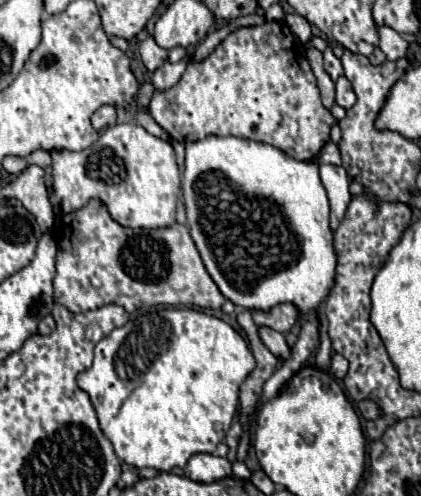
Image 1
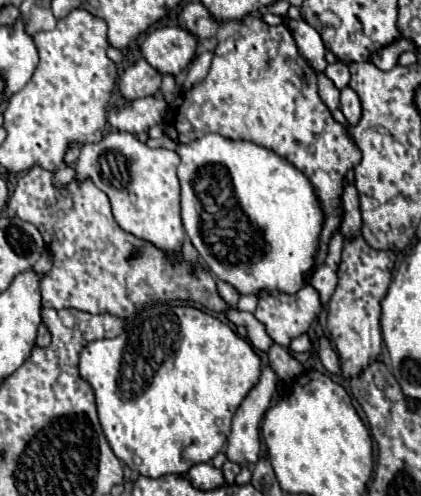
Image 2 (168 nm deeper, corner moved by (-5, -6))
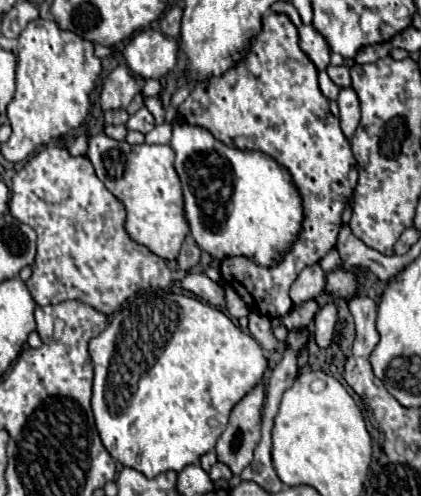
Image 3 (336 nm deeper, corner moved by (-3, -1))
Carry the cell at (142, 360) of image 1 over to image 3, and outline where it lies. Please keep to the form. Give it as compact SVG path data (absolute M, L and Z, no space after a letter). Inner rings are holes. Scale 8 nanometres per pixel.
M146 291L136 295L134 299L130 299L120 311L116 311L108 323L108 327L90 341L90 357L94 363L94 387L92 387L92 413L94 413L94 421L96 421L96 429L100 433L102 445L106 447L106 451L112 455L112 459L120 461L126 467L138 469L140 473L144 473L146 477L156 477L158 473L164 471L176 471L180 473L186 465L194 465L200 461L200 457L208 451L214 449L216 439L222 435L222 431L226 429L228 423L228 415L232 411L232 407L250 391L254 389L266 367L268 361L262 353L262 347L256 343L256 339L244 331L240 331L232 319L214 309L208 303L202 303L200 299L194 297L186 297L186 295L176 295L176 293L168 293L168 291Z

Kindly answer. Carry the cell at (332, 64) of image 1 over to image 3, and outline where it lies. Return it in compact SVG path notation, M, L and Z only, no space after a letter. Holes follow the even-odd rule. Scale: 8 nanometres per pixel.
M340 65L340 67L328 67L326 69L328 71L328 75L330 75L330 79L338 85L338 87L350 87L350 73L348 73L348 67L346 65Z

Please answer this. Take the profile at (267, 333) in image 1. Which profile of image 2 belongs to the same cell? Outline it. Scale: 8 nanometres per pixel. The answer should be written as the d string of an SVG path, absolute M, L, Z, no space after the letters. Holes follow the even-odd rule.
M228 310L226 312L228 314L228 318L230 318L230 322L234 322L236 326L238 324L242 324L246 330L248 330L248 340L252 342L252 346L254 348L258 348L260 352L268 352L270 348L272 348L272 338L268 336L268 332L266 332L266 326L262 324L262 322L258 322L256 318L254 318L254 314L248 314L248 312L240 312L240 310Z

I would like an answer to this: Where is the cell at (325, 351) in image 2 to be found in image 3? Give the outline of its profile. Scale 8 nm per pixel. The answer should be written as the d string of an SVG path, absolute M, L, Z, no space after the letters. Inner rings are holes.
M326 303L314 319L314 337L320 347L328 347L334 337L334 325L338 321L338 309L334 303Z

